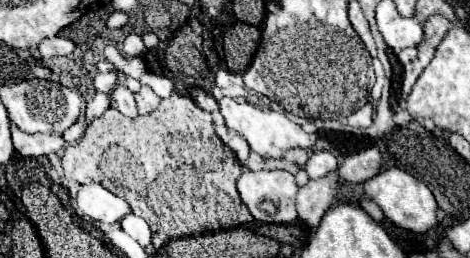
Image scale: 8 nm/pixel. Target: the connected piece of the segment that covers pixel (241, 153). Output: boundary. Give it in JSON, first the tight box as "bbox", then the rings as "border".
{"bbox":[219,128,249,164],"border":[[[225,128],[225,130],[219,130],[219,138],[237,154],[237,160],[241,160],[241,164],[247,162],[247,154],[249,154],[249,144],[243,136],[239,136],[237,132]]]}

